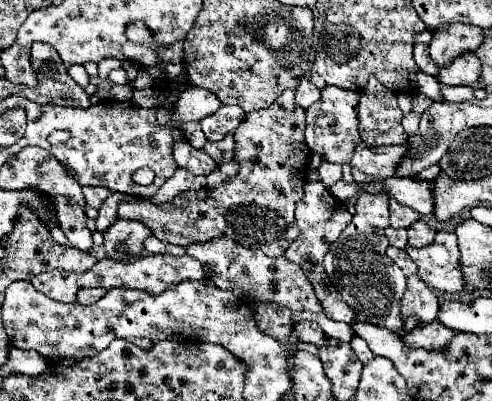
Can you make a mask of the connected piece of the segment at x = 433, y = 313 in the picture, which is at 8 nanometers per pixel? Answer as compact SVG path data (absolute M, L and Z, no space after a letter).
M410 276L406 280L406 292L400 298L402 316L406 318L406 314L418 314L418 318L422 318L422 322L428 324L436 320L438 308L440 302L436 298L436 292L418 276Z

